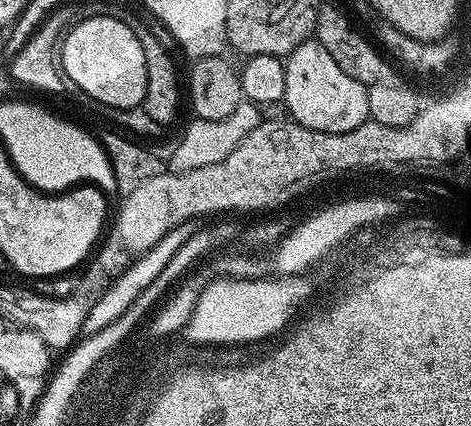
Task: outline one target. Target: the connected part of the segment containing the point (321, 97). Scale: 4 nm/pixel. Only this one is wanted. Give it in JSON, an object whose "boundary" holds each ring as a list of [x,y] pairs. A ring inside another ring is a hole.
{"boundary":[[[306,40],[286,57],[282,103],[287,104],[286,115],[294,123],[314,132],[348,132],[369,118],[370,100],[368,85],[357,82],[356,77],[349,78],[349,74],[345,74],[345,70],[333,59],[333,54],[329,54],[318,40]]]}

